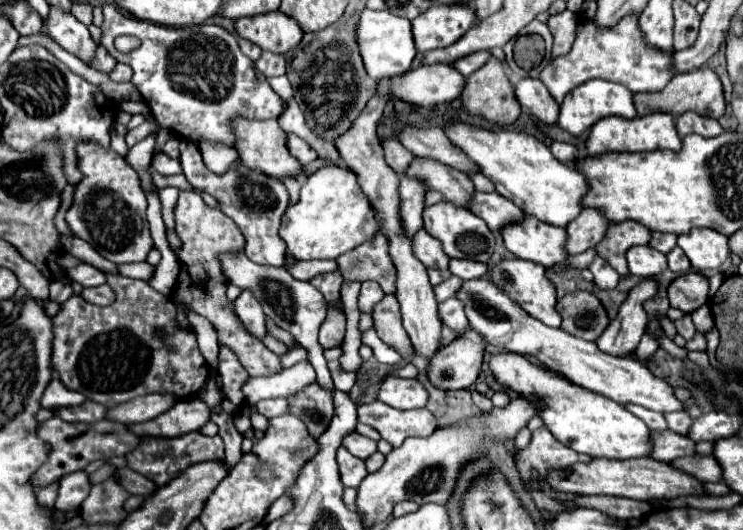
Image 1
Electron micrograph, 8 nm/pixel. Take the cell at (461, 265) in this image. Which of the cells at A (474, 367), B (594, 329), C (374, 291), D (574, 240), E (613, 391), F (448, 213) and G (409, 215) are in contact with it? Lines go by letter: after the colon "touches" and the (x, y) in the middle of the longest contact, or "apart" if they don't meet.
A: apart
B: apart
C: apart
D: apart
E: touches (473, 278)
F: touches (469, 259)
G: apart

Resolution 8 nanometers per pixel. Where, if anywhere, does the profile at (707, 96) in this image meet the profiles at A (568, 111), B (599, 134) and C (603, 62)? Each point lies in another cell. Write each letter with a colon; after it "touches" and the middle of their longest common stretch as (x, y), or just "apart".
A: touches (634, 105)
B: touches (657, 112)
C: touches (656, 90)

